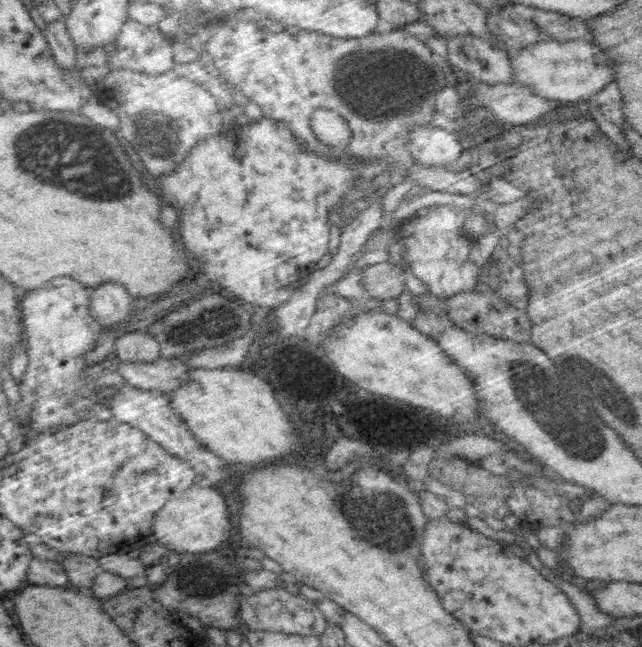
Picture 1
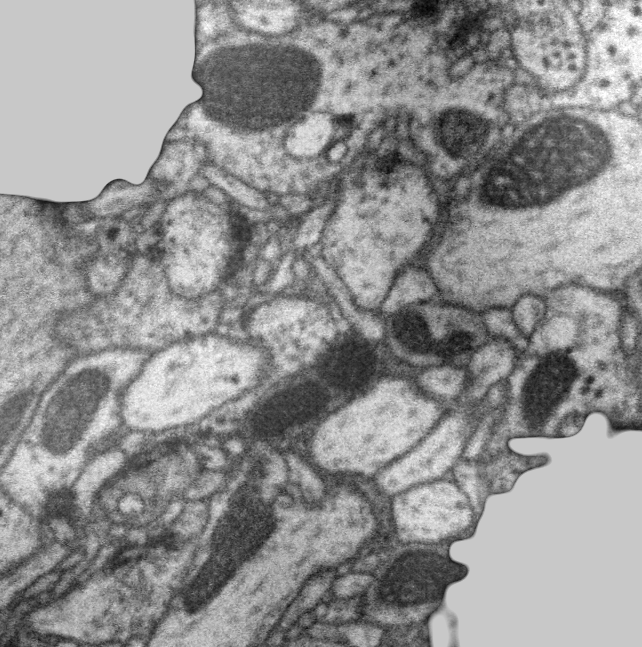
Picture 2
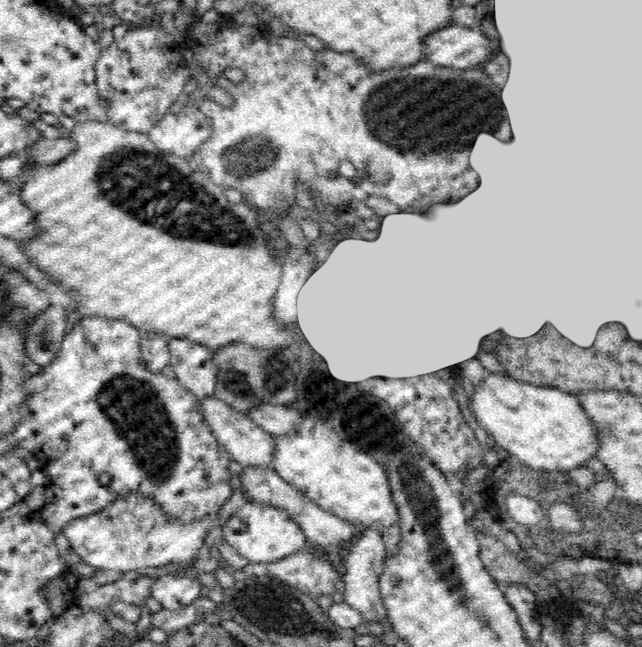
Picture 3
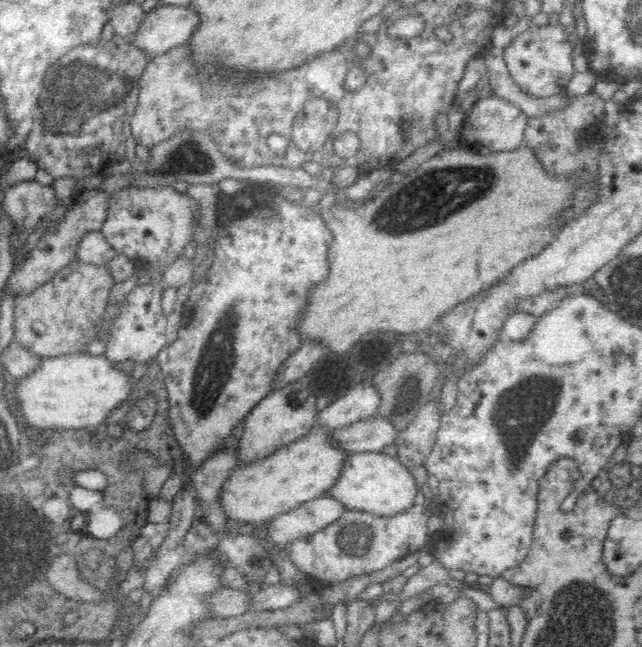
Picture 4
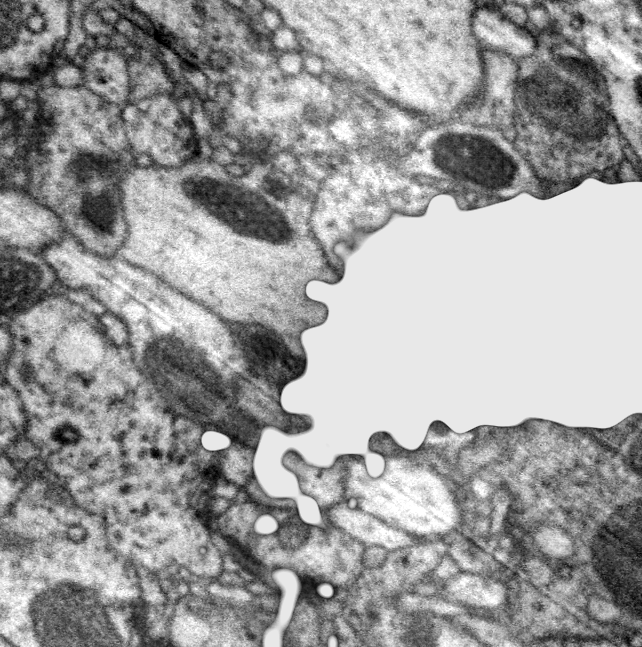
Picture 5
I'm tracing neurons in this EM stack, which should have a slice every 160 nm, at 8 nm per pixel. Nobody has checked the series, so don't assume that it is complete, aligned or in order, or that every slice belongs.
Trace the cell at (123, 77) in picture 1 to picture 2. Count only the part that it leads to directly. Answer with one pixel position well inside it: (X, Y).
(243, 90)

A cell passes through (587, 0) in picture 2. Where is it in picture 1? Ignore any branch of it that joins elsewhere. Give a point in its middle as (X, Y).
(63, 49)

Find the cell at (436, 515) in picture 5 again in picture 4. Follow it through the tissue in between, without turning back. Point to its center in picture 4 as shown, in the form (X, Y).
(305, 469)

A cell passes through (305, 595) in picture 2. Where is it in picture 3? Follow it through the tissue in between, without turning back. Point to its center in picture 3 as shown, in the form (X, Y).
(364, 564)

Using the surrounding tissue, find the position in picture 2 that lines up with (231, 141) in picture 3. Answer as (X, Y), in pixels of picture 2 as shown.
(454, 113)

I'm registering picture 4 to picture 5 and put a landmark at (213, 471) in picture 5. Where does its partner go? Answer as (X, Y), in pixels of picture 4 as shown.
(428, 471)

